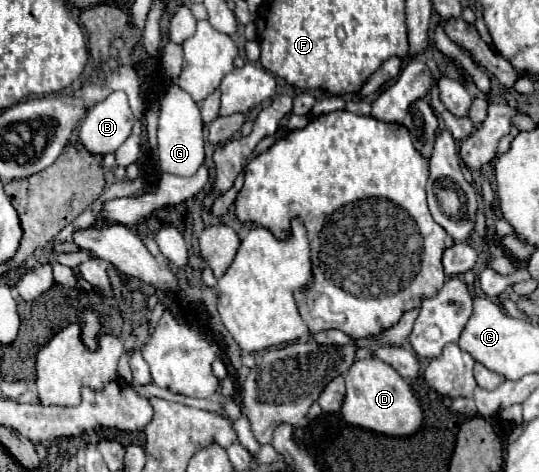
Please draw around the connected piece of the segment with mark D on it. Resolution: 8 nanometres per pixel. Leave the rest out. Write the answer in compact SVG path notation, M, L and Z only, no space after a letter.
M377 358L355 360L353 366L345 372L345 384L347 384L347 392L339 408L339 414L351 426L359 426L389 436L413 434L413 430L421 426L423 412L417 398L411 392L411 386L389 364Z

